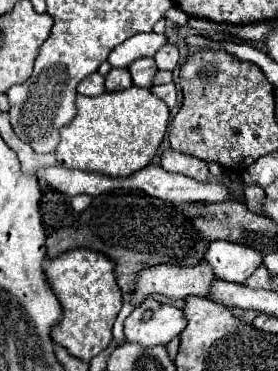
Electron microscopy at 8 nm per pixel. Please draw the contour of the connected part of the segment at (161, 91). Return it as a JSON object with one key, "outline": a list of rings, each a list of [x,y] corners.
{"outline":[[[170,82],[170,84],[160,84],[160,86],[152,86],[152,92],[154,92],[158,98],[162,98],[170,108],[176,104],[176,86],[174,86],[174,82]]]}

